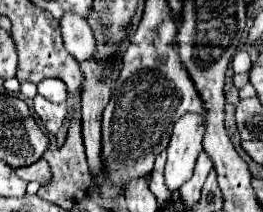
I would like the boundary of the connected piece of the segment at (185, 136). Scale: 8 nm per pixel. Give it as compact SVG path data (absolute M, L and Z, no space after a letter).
M186 113L174 125L174 133L168 145L168 161L164 169L166 187L170 191L178 191L182 183L186 183L192 177L196 157L202 151L202 133L204 123L202 115L198 113Z

